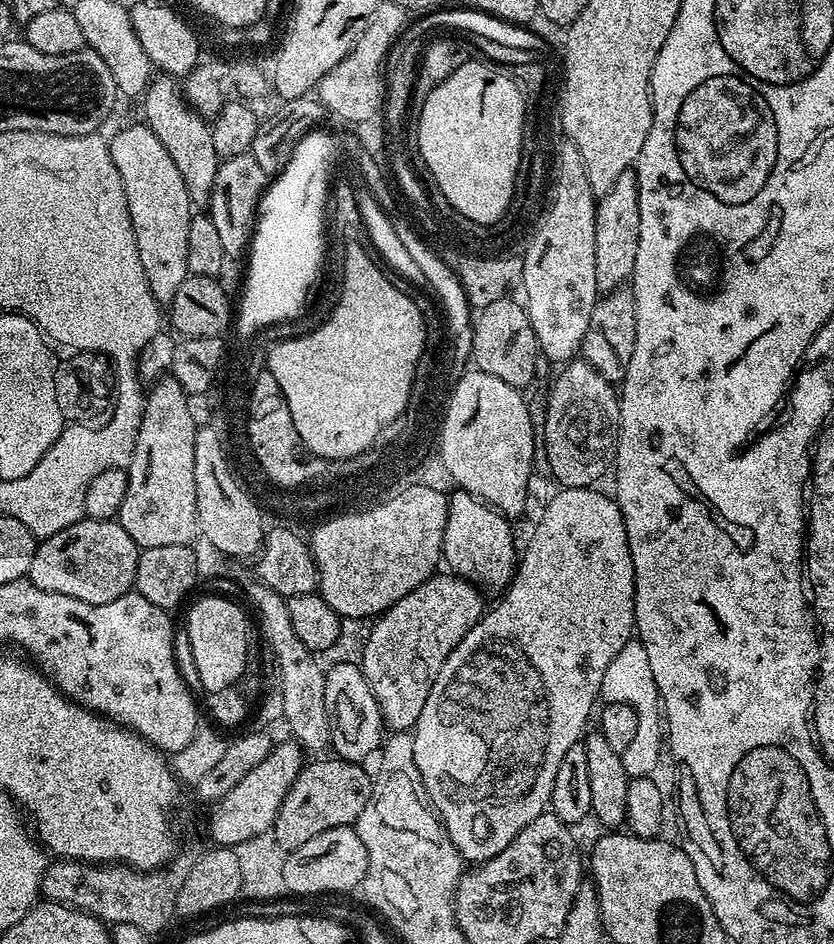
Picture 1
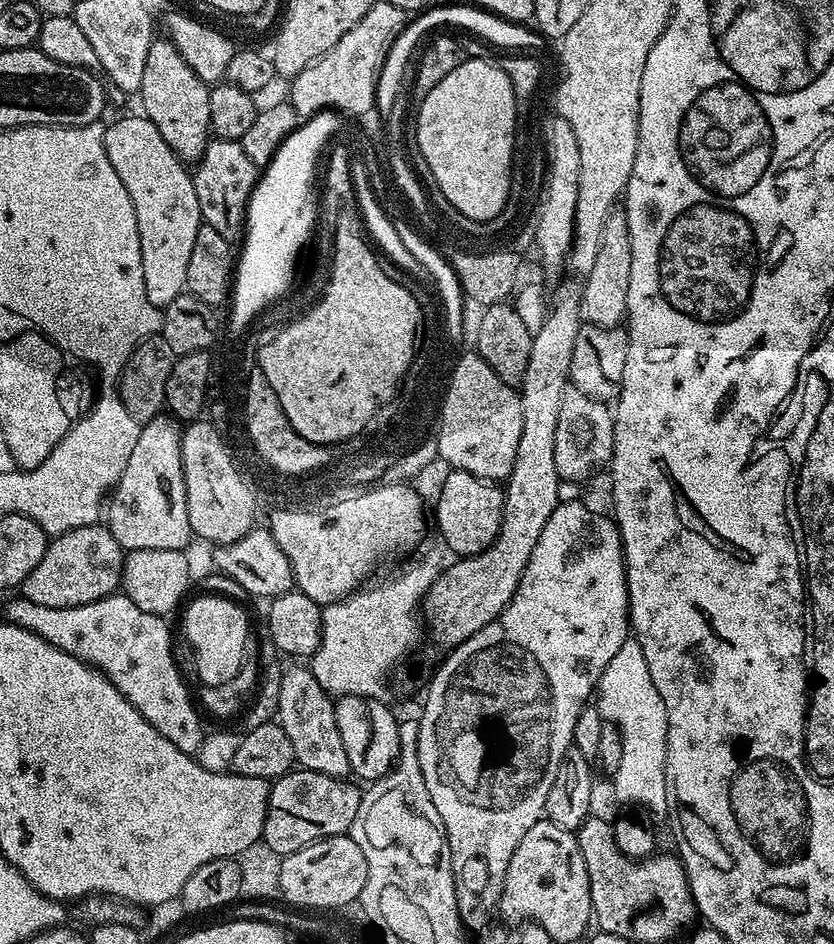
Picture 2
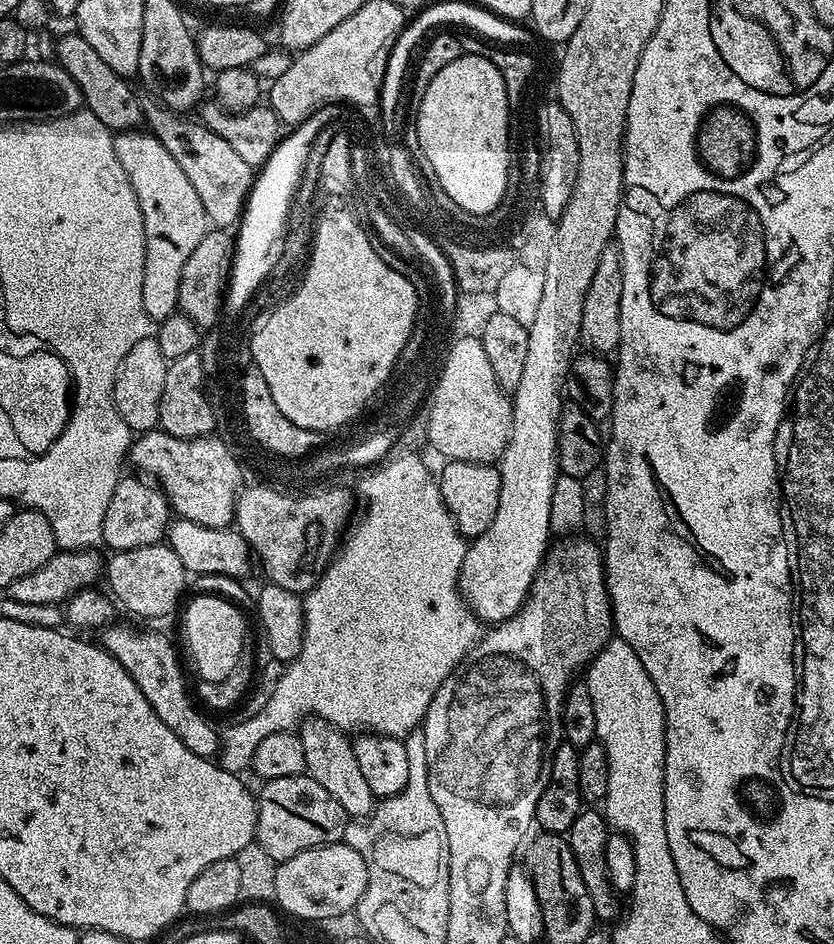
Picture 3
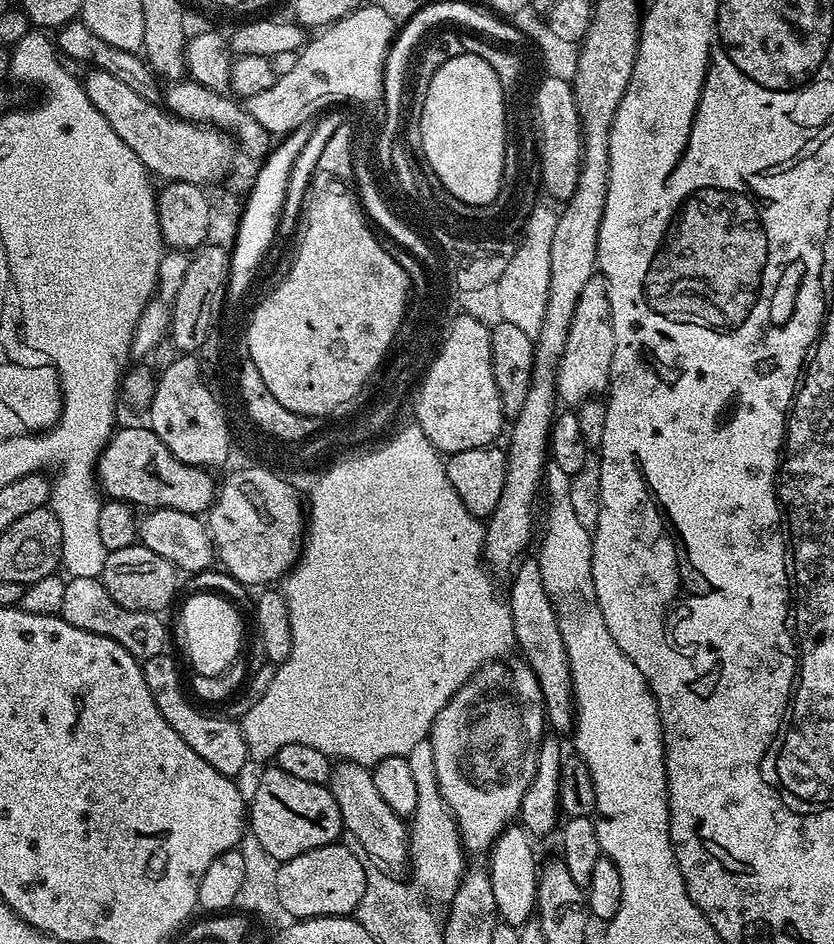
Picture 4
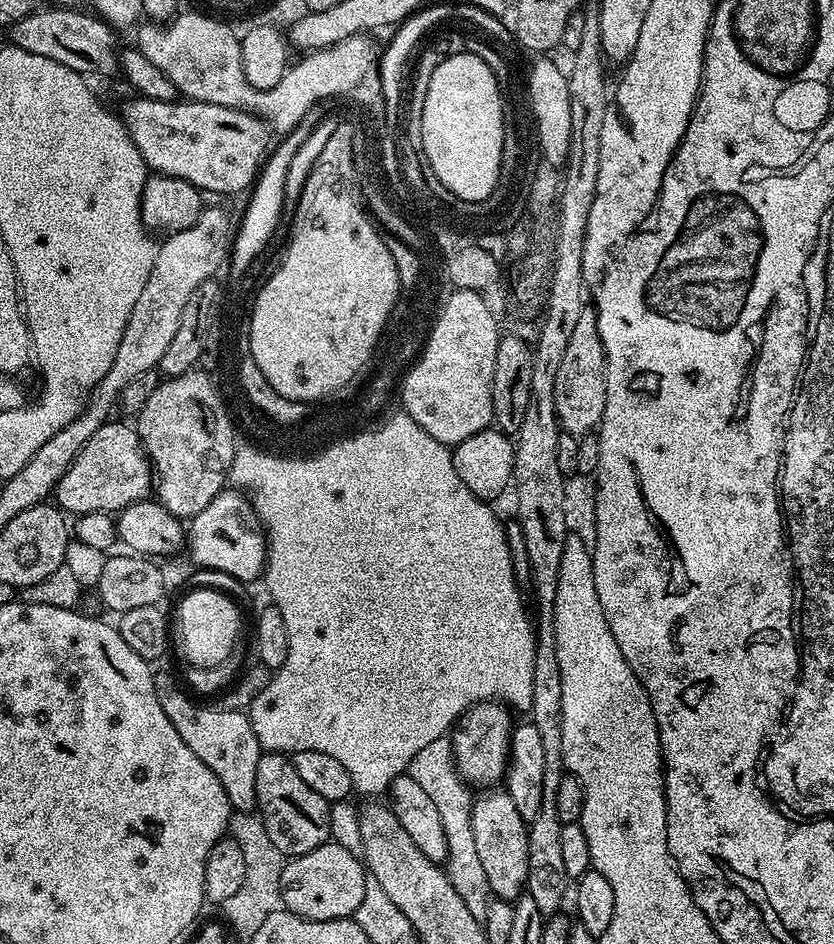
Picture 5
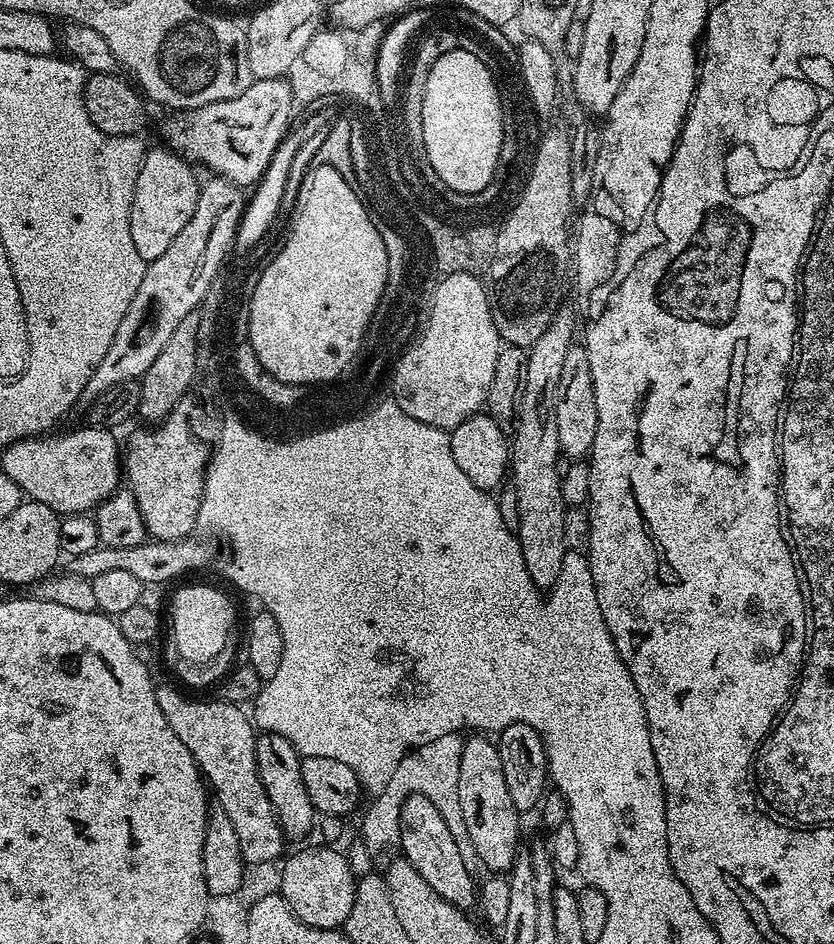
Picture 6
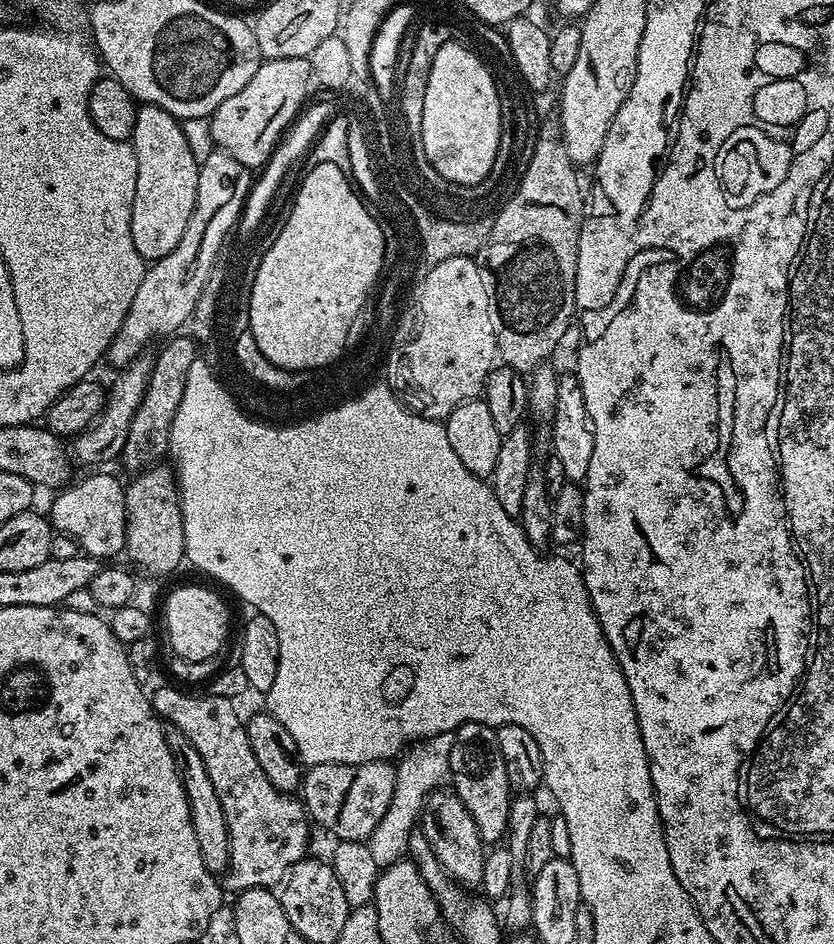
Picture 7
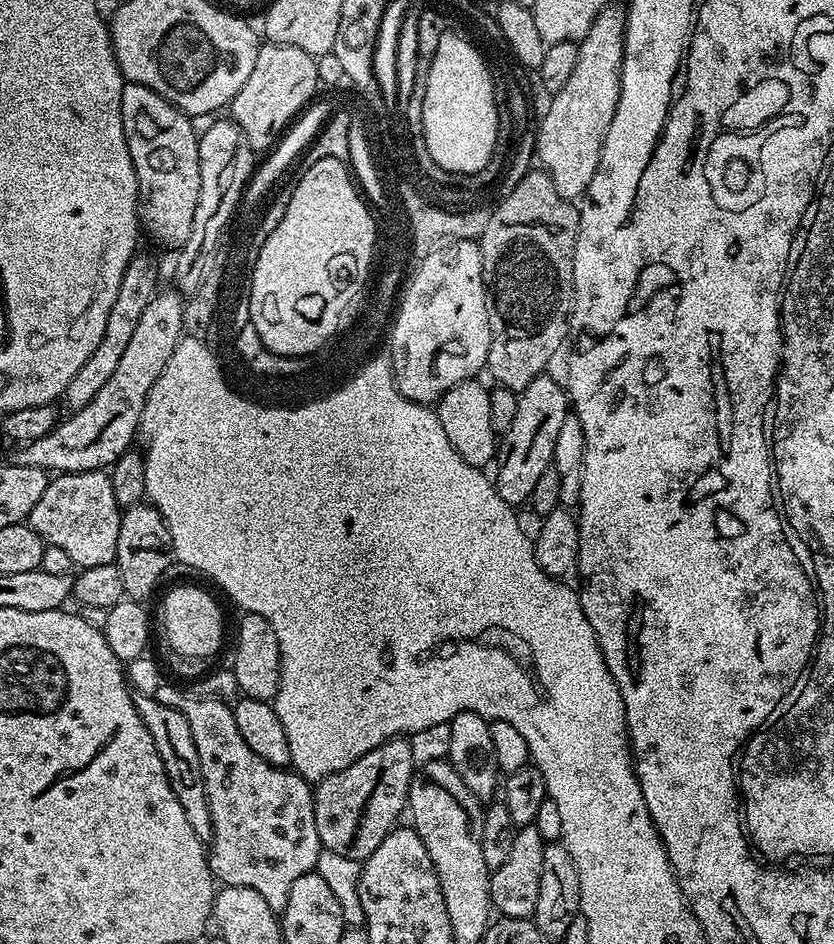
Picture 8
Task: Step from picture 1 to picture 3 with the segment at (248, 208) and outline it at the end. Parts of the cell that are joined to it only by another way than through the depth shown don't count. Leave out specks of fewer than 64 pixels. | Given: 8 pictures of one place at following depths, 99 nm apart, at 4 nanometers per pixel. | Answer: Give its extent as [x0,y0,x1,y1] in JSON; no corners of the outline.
[140,98,254,230]

